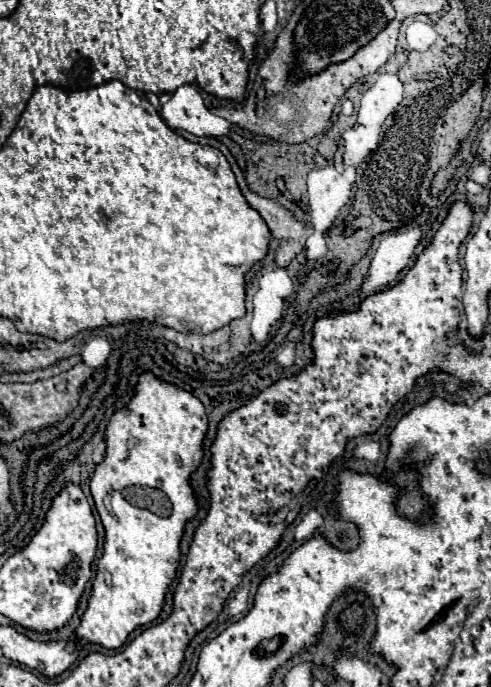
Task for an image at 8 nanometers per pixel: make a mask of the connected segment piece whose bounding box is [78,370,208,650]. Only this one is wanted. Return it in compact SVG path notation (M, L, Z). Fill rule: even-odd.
M150 370L142 372L140 378L138 378L138 384L136 384L136 390L134 390L134 396L130 398L130 402L122 408L122 410L116 410L114 416L110 418L108 426L106 426L106 456L104 460L96 466L94 470L94 476L92 476L92 482L90 482L90 488L92 488L92 498L96 502L96 510L100 514L100 520L104 524L104 552L102 552L102 558L98 562L98 572L96 572L96 578L94 578L94 586L92 586L92 592L90 592L90 600L88 600L88 608L86 612L82 614L82 622L80 622L80 630L78 630L78 638L80 640L86 640L86 642L92 642L92 644L100 644L104 648L120 648L126 638L142 624L148 624L152 620L158 618L160 610L162 610L162 602L164 602L164 594L172 582L172 578L176 576L176 568L178 568L178 562L180 562L180 538L182 538L182 530L184 530L184 524L196 514L198 506L196 506L196 498L194 498L194 492L190 488L190 474L192 470L196 468L196 464L200 462L202 458L202 440L204 440L204 434L206 434L206 428L208 428L208 416L206 416L206 410L202 406L202 402L192 396L190 392L186 392L184 388L176 386L176 384L170 384L170 382L164 382L164 380L158 380Z

